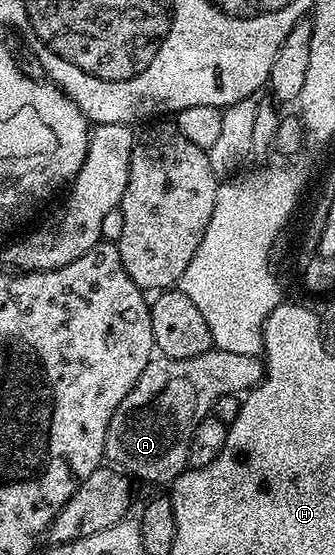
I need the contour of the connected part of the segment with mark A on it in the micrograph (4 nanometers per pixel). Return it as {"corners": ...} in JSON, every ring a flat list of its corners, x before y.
{"corners":[[211,349,196,357,187,359,168,359,155,357,140,373,140,381,132,385,132,393,116,405,116,413,112,413,112,421,108,421,108,433,104,441,106,450,104,459,109,466,133,477,143,479,146,483,173,483,176,476,187,470,186,454,188,441,192,441,192,429,200,420,213,412,216,401,225,395,241,396,252,390,264,374,264,363,257,355,244,353,228,353]]}

